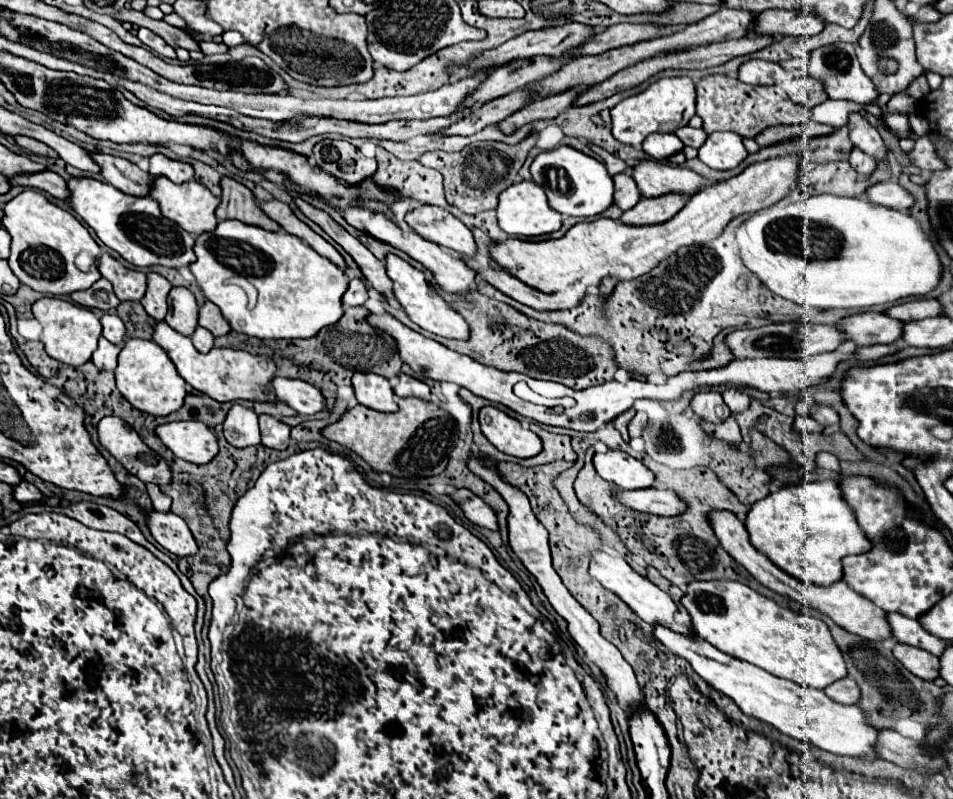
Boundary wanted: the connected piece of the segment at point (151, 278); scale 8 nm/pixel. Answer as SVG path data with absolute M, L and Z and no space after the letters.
M148 273L148 289L146 289L146 295L142 297L142 305L146 309L146 313L152 317L152 319L164 319L166 311L168 311L168 303L166 303L166 297L168 297L168 291L172 289L170 281L158 273Z

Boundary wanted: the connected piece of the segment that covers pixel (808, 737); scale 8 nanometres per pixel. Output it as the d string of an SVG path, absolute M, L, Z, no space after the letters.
M660 623L654 625L652 633L670 653L686 659L692 665L692 669L702 679L706 679L716 691L730 697L742 709L742 713L776 727L780 733L786 733L788 737L794 737L798 741L808 741L836 755L876 757L874 751L876 729L866 723L864 713L858 705L840 705L832 701L828 695L824 695L824 691L820 689L800 687L788 679L778 679L748 661L718 651L714 645L710 645L706 639L698 637L696 633L690 635L676 633Z

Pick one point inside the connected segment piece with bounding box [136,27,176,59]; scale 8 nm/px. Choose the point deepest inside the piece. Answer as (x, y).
(150, 39)

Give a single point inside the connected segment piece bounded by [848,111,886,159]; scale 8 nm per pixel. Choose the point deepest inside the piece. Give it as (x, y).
(862, 134)

